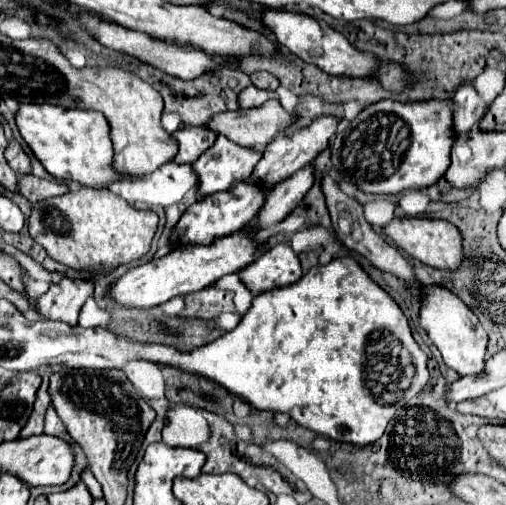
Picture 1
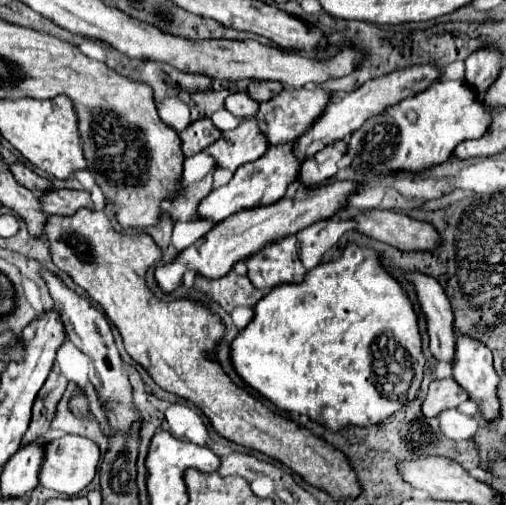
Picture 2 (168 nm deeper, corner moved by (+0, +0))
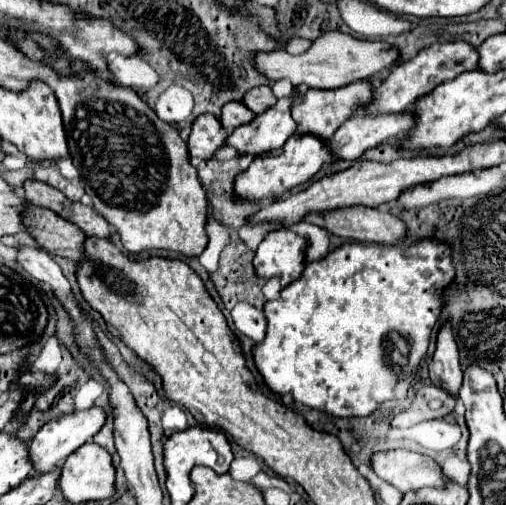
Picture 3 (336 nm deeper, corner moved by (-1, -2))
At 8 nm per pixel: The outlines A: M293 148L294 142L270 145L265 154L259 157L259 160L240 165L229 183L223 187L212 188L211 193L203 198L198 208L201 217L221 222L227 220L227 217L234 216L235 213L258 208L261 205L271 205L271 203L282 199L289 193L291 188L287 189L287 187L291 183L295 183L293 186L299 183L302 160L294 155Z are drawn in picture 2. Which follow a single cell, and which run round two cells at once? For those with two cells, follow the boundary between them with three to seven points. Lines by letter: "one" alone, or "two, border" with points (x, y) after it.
A: one

